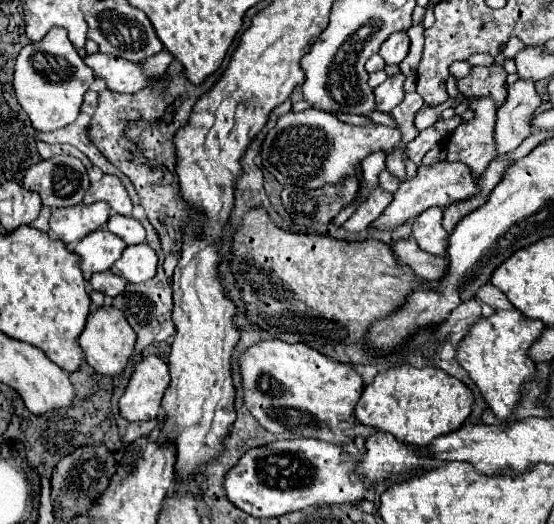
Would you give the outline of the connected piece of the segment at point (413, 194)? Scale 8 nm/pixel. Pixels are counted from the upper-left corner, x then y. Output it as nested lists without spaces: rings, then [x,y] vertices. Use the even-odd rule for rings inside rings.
[[[434,163],[430,167],[420,165],[416,177],[406,179],[404,183],[400,183],[398,191],[394,193],[392,203],[382,211],[382,215],[378,219],[374,219],[370,223],[372,229],[382,229],[382,231],[394,231],[398,227],[402,227],[408,221],[414,221],[420,213],[424,213],[426,209],[438,205],[442,209],[458,203],[458,201],[466,201],[472,195],[478,193],[476,187],[476,179],[470,175],[470,171],[466,171],[466,167],[462,167],[460,163]]]

